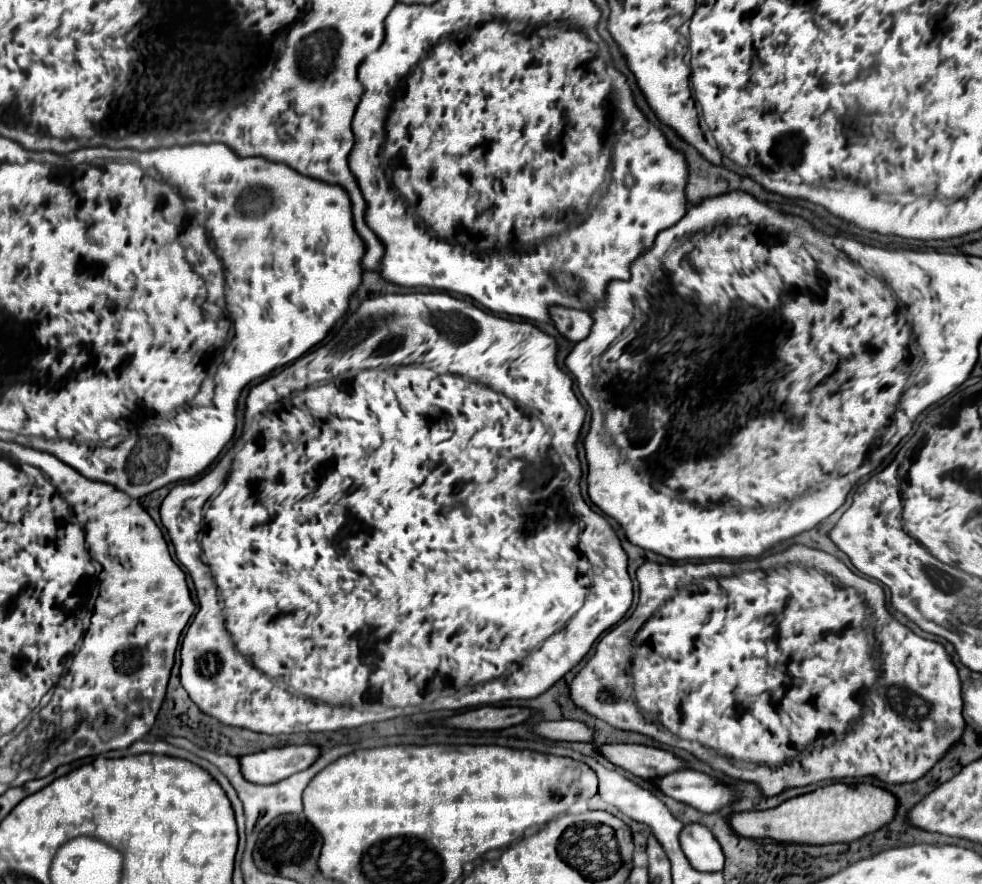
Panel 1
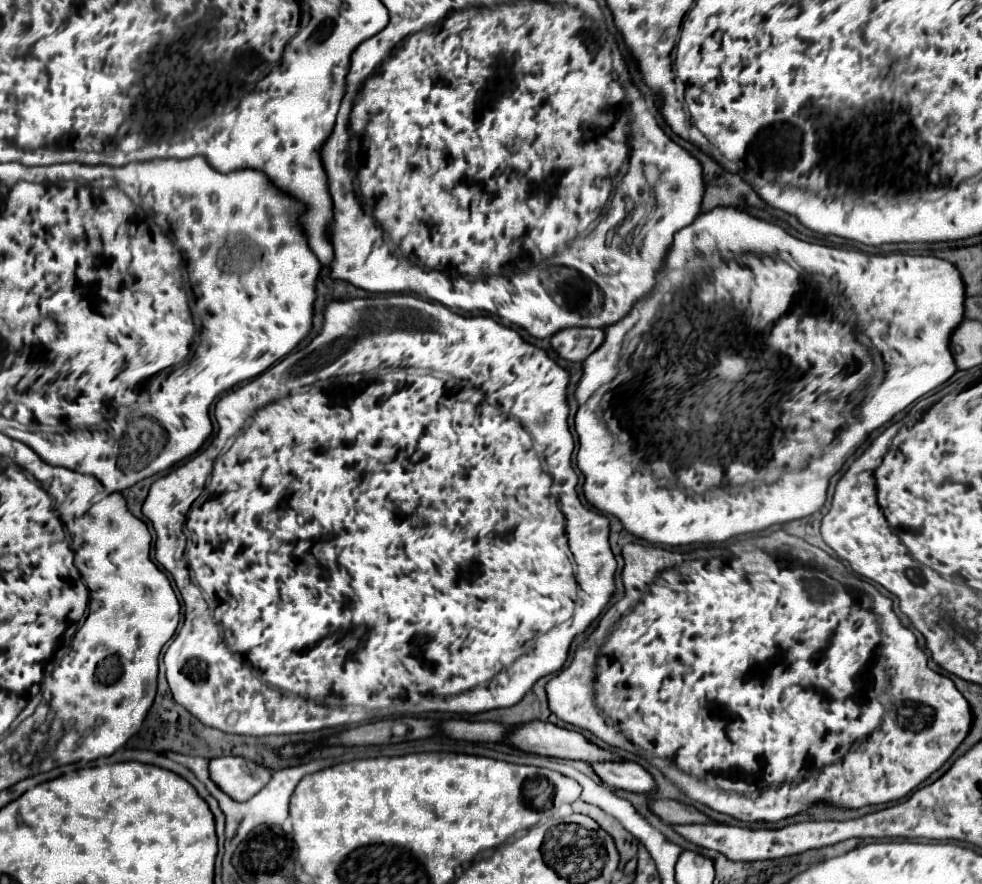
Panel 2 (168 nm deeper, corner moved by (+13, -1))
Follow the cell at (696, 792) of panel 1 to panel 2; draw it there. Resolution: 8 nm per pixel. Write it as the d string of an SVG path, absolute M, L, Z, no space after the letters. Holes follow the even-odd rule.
M632 761L624 763L596 763L594 771L602 777L608 787L634 791L634 793L652 793L656 789L656 779L644 767Z

